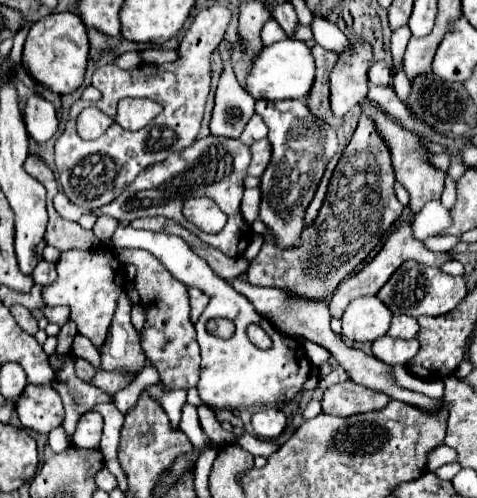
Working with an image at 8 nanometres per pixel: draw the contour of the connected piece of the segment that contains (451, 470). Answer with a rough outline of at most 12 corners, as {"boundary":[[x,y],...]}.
{"boundary":[[457,462],[434,471],[441,480],[452,481],[461,470]]}

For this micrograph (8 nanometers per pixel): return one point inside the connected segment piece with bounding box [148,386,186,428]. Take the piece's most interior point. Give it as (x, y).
(172, 402)

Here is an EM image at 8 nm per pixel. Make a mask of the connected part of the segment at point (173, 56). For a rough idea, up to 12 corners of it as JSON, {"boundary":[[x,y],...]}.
{"boundary":[[140,50],[146,64],[166,64],[178,60],[178,50]]}

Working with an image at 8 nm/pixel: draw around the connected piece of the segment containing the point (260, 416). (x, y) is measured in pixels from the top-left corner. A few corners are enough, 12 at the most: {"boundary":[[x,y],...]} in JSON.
{"boundary":[[274,406],[252,414],[252,432],[276,438],[286,426],[286,416]]}

